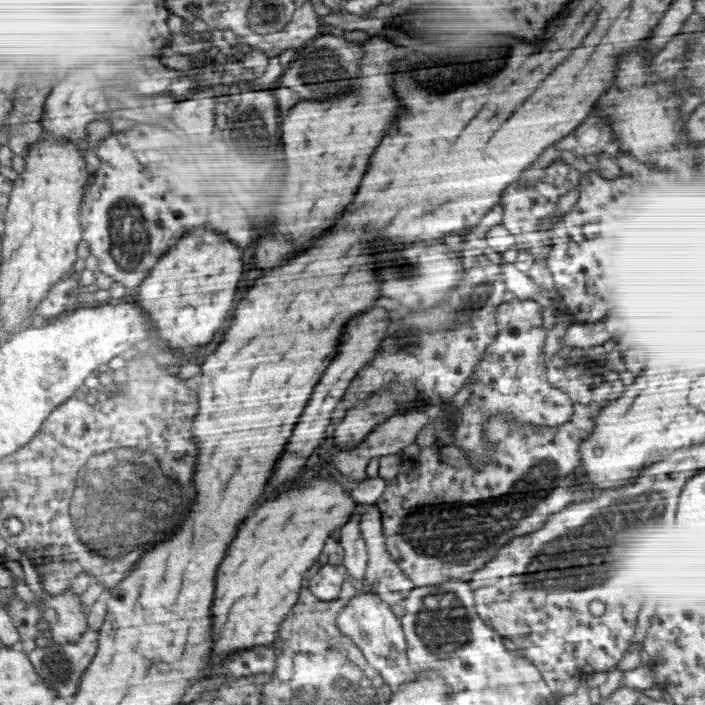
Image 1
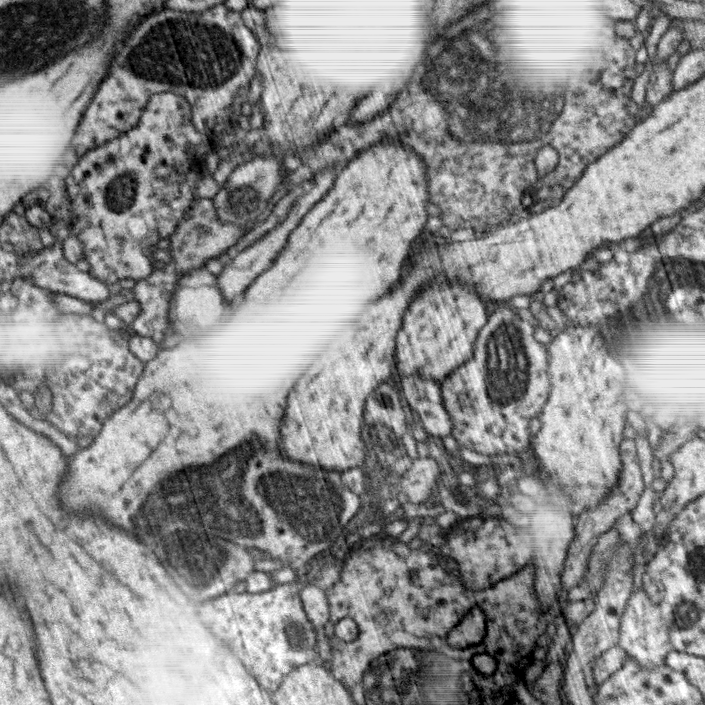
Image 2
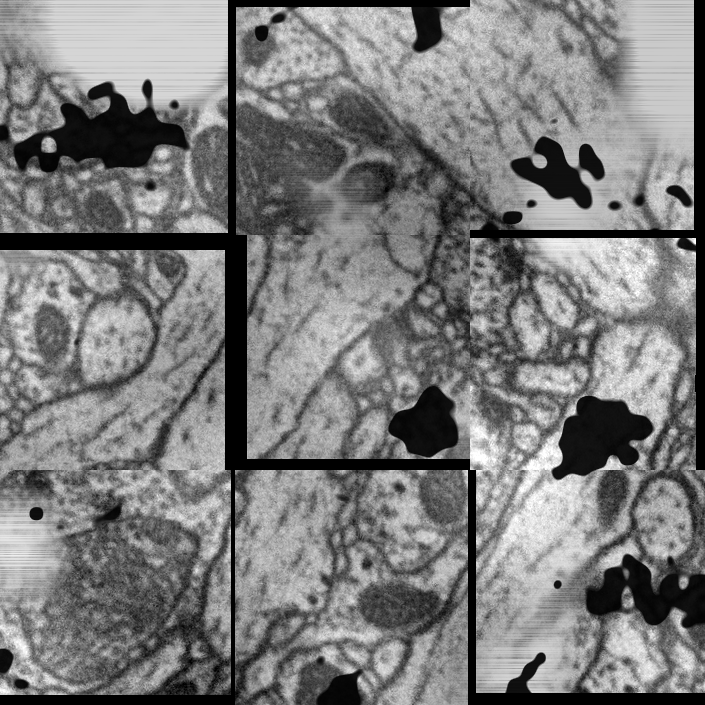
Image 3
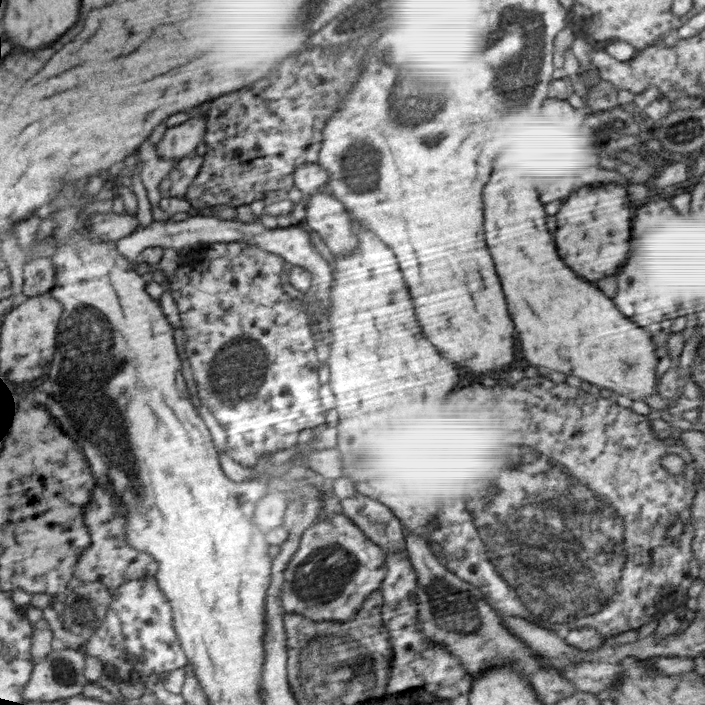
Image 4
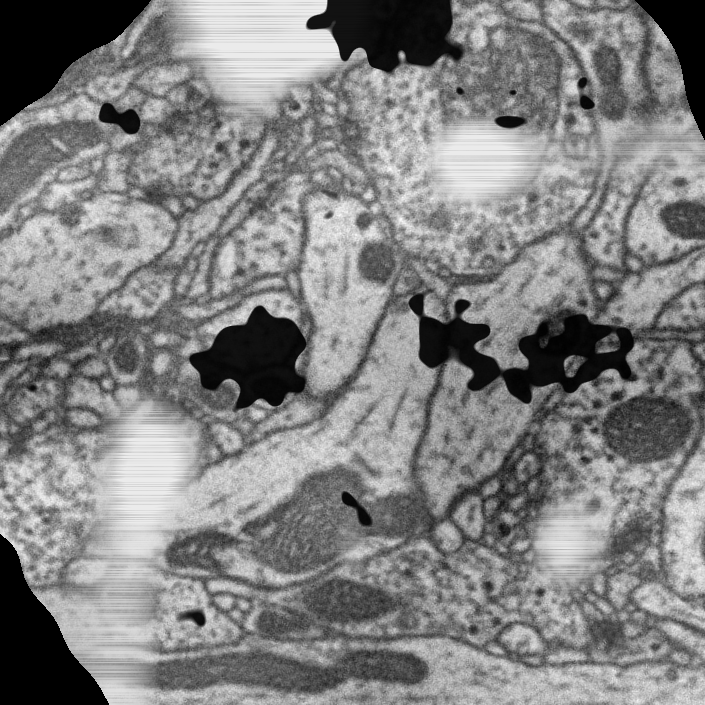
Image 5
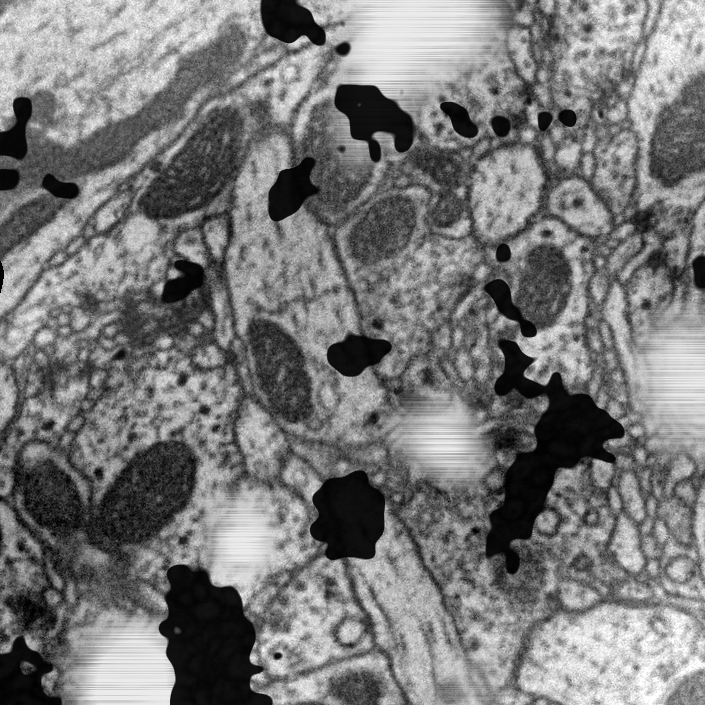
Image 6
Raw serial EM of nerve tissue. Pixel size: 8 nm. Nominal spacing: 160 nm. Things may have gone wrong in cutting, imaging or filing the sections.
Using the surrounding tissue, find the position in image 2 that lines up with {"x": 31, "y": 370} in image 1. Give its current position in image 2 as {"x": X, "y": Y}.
{"x": 607, "y": 215}

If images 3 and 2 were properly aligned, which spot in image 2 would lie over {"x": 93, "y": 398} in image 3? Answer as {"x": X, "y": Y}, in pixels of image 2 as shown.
{"x": 463, "y": 301}

